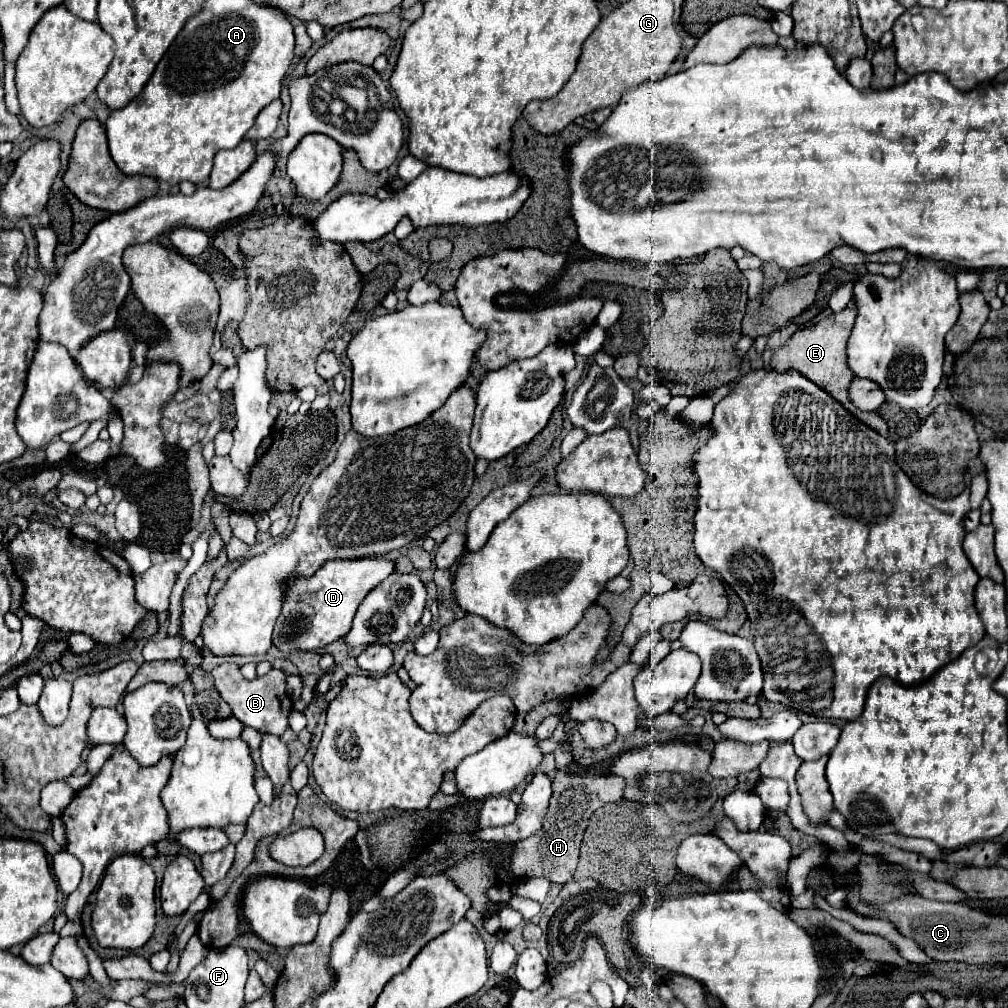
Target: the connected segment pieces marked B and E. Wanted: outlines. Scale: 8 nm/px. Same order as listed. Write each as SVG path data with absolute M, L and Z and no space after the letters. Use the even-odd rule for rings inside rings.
M222 663L212 671L212 675L216 681L218 693L232 707L234 717L240 719L244 725L248 725L260 733L272 733L278 737L288 729L288 713L292 711L292 701L286 693L286 673L284 671L272 669L268 675L248 681L242 677L238 665Z
M852 301L850 307L846 307L842 313L832 313L824 321L820 321L820 323L808 327L808 329L796 331L788 339L788 343L784 347L780 347L780 349L774 351L774 355L770 359L770 367L774 371L778 371L778 373L786 373L790 369L802 373L806 379L814 381L828 395L832 395L836 401L840 401L858 421L862 421L870 429L876 429L876 433L888 437L888 425L886 425L886 421L878 413L860 411L848 399L848 387L850 387L850 381L854 379L854 375L852 375L852 371L846 365L846 341L850 337L852 327L854 327L854 319L856 319L856 307L854 307L854 301Z

